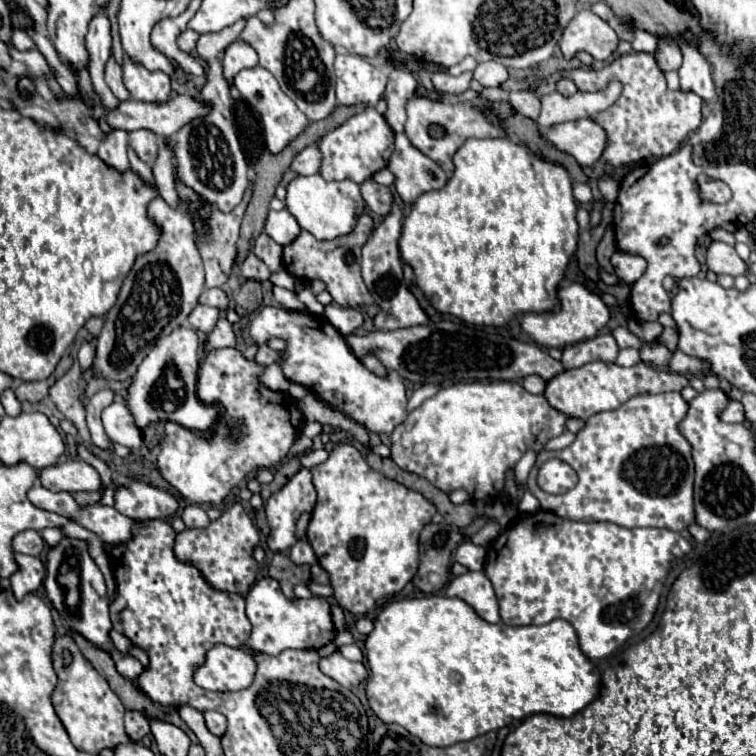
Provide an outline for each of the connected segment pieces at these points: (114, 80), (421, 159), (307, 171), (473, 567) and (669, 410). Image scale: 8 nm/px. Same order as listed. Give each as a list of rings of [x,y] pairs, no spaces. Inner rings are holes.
[[[109,57],[107,67],[105,67],[105,83],[109,85],[109,89],[113,91],[113,95],[119,101],[127,101],[129,99],[129,91],[125,91],[125,85],[121,81],[121,67],[115,63],[113,57]]]
[[[405,133],[395,135],[395,151],[387,167],[395,175],[395,189],[405,203],[413,203],[421,193],[441,189],[447,183],[445,171],[417,151]]]
[[[317,147],[303,149],[303,155],[297,155],[291,163],[291,171],[297,175],[315,175],[321,165],[321,153]]]
[[[463,541],[455,551],[455,561],[461,563],[463,567],[467,567],[469,571],[483,571],[485,549],[471,541]]]
[[[667,391],[667,393],[639,393],[639,395],[631,397],[629,401],[625,401],[621,407],[617,407],[613,411],[601,411],[601,413],[589,417],[585,421],[585,427],[575,435],[575,441],[569,447],[565,447],[561,451],[541,451],[539,453],[537,463],[535,463],[535,467],[533,467],[531,475],[529,475],[529,483],[527,483],[529,491],[539,499],[543,511],[551,511],[551,513],[555,513],[555,515],[559,515],[563,519],[585,521],[585,523],[615,523],[615,525],[625,527],[625,529],[635,529],[635,527],[665,527],[665,529],[671,529],[671,531],[687,529],[687,525],[691,525],[695,521],[695,511],[693,511],[693,475],[695,475],[695,465],[693,465],[693,457],[691,457],[693,447],[689,447],[689,441],[679,431],[679,423],[681,423],[681,419],[685,419],[687,411],[689,411],[689,403],[681,397],[681,393],[679,391]],[[553,457],[569,463],[575,469],[575,473],[579,475],[577,485],[573,489],[565,491],[565,493],[559,493],[559,495],[549,495],[537,485],[537,471],[541,467],[541,459],[553,459]]]

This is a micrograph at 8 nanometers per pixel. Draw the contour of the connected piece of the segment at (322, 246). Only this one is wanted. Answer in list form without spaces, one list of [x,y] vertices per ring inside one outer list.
[[[363,213],[355,225],[355,229],[343,237],[333,241],[317,241],[311,233],[301,231],[301,235],[287,247],[283,247],[283,265],[285,269],[303,281],[321,279],[333,301],[341,307],[361,307],[371,305],[373,297],[369,295],[363,279],[361,279],[361,247],[367,243],[369,235],[373,233],[373,219]]]

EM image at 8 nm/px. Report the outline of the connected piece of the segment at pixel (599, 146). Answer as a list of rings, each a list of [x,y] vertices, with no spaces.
[[[593,119],[555,123],[543,133],[557,149],[573,155],[579,165],[593,165],[607,147],[605,129]]]

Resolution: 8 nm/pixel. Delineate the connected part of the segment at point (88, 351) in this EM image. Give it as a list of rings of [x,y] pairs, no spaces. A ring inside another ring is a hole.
[[[95,339],[91,343],[83,343],[81,349],[79,349],[79,365],[81,365],[81,371],[87,371],[91,365],[93,365],[93,353],[95,353]]]

